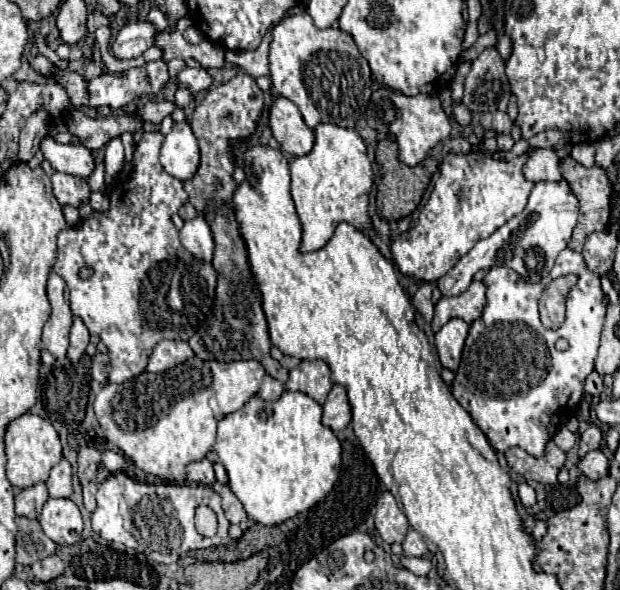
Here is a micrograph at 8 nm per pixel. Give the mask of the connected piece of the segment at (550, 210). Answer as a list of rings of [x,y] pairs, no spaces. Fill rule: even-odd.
[[[537,182],[525,210],[513,216],[507,224],[503,224],[495,234],[489,238],[479,240],[445,276],[437,280],[439,290],[443,296],[457,296],[467,290],[475,272],[487,270],[493,266],[507,266],[515,270],[521,278],[529,282],[541,282],[545,266],[547,274],[553,268],[557,254],[567,248],[571,232],[577,224],[577,198],[573,196],[569,184],[561,182]]]

